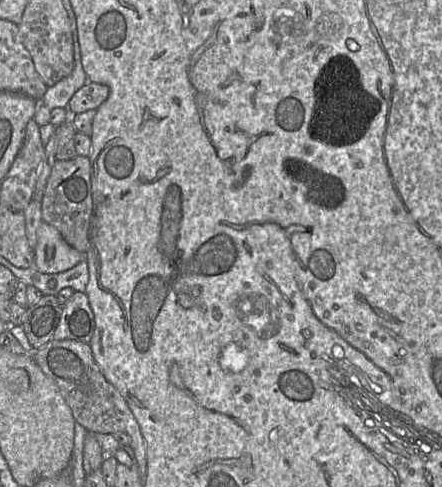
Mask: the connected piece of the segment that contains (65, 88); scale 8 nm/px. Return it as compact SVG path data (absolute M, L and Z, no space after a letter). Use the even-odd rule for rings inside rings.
M73 43L74 67L71 74L55 85L47 87L45 95L41 101L50 110L54 108L67 108L73 95L83 87L88 78L82 66L80 44Z

